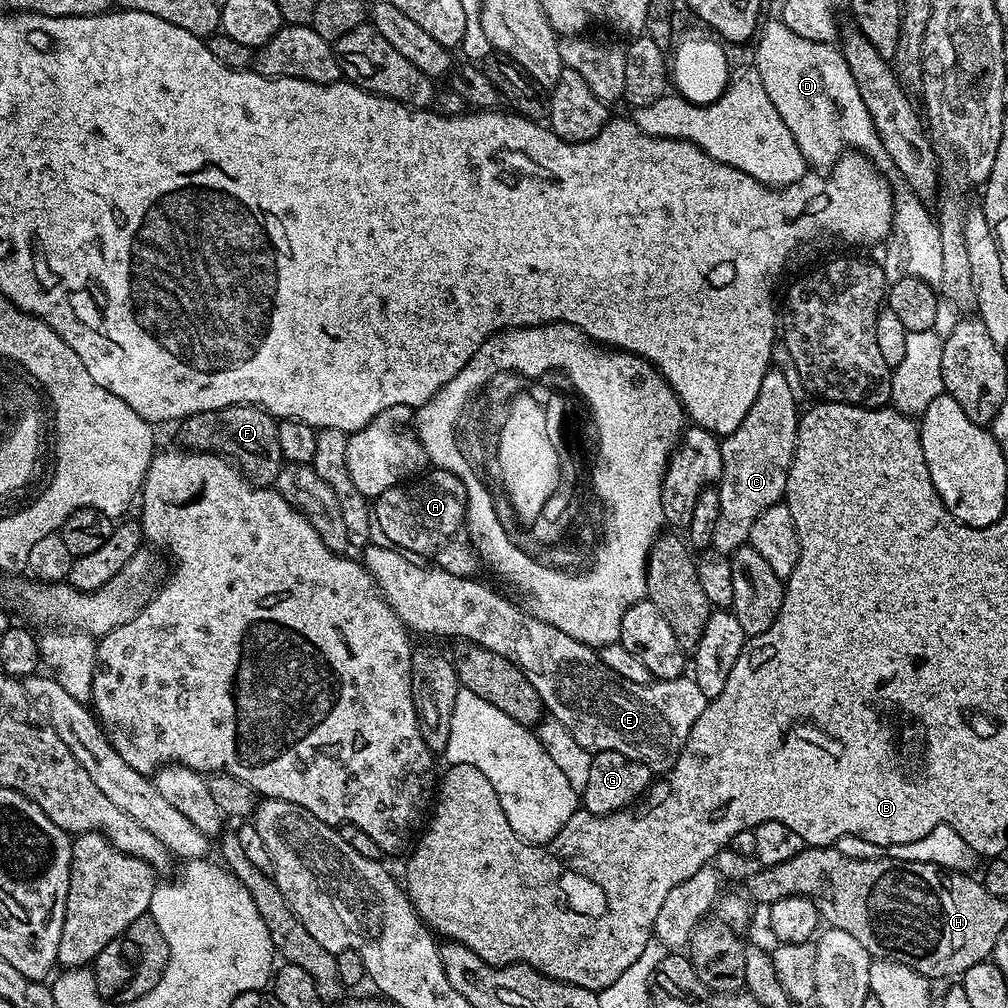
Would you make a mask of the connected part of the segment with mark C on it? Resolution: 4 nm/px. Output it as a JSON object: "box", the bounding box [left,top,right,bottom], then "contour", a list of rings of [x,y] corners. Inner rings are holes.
{"box":[711,370,796,554],"contour":[[[776,370],[768,371],[758,386],[754,406],[730,435],[720,440],[722,474],[718,481],[720,505],[718,523],[711,547],[717,552],[731,554],[748,544],[750,526],[762,510],[781,503],[786,490],[786,478],[796,449],[796,392],[792,384]]]}

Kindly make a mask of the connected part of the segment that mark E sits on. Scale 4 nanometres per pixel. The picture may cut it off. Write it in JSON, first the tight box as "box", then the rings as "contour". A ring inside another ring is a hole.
{"box":[362,543,709,774],"contour":[[[369,543],[363,549],[365,552],[362,563],[374,578],[381,596],[388,599],[388,605],[396,611],[405,628],[413,633],[434,632],[438,636],[465,636],[473,645],[488,648],[514,662],[526,674],[526,678],[530,678],[530,686],[538,690],[538,698],[542,698],[547,715],[562,722],[562,726],[570,730],[574,742],[578,742],[578,746],[589,752],[617,752],[631,760],[639,760],[653,774],[667,773],[668,769],[675,766],[676,757],[682,746],[686,746],[686,738],[694,722],[698,722],[698,714],[706,710],[709,702],[702,690],[698,690],[695,679],[683,675],[676,680],[656,680],[647,684],[626,682],[600,661],[597,649],[570,638],[570,634],[558,630],[545,620],[539,620],[531,611],[524,609],[523,612],[506,597],[499,596],[484,584],[479,584],[479,579],[455,576],[441,568],[425,566],[411,555],[387,543],[379,543]]]}

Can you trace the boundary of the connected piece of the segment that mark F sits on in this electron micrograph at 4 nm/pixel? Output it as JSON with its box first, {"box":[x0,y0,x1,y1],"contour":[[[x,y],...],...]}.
{"box":[183,404,286,486],"contour":[[[231,404],[219,411],[201,412],[187,417],[183,425],[183,443],[192,450],[211,450],[223,454],[237,465],[253,484],[272,486],[286,463],[282,446],[278,446],[277,423],[277,417],[271,412],[265,412],[254,404]]]}

